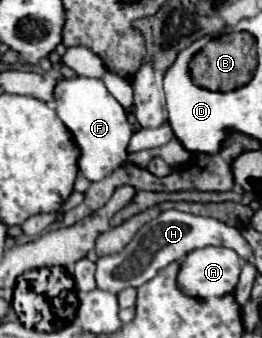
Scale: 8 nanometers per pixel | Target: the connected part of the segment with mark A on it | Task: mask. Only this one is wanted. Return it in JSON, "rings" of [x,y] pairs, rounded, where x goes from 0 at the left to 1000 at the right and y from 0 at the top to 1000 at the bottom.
{"rings":[[[786,728],[702,763],[679,840],[725,876],[855,876],[893,864],[908,817],[916,763],[893,740]]]}

